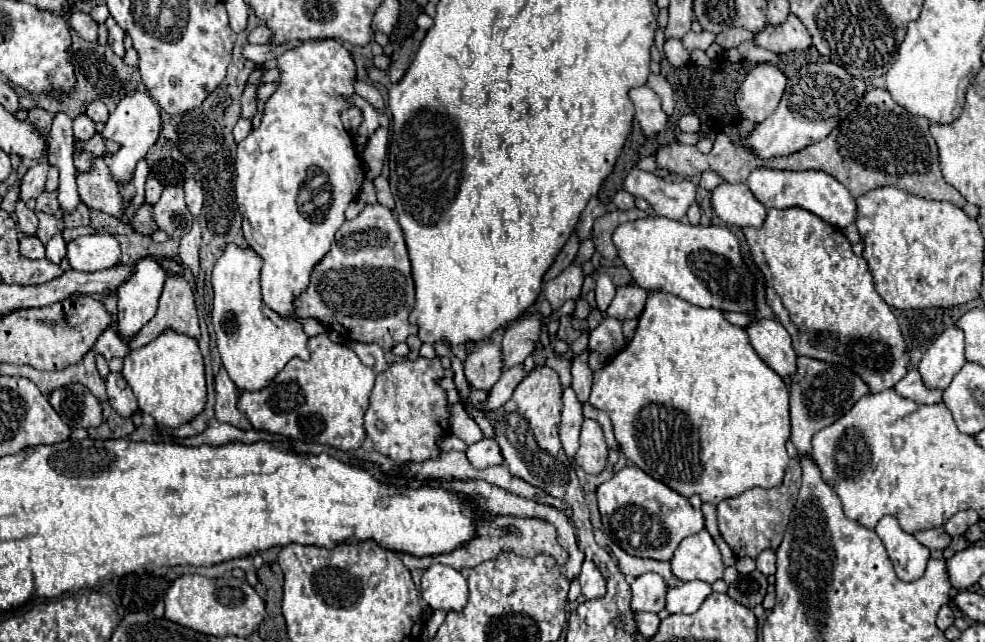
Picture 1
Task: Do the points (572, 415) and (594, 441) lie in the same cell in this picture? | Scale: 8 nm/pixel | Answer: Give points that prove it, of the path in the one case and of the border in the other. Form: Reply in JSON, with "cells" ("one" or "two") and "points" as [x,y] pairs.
{"cells":"two","points":[[573,462],[575,455],[577,454],[577,451],[580,447],[580,434],[584,418]]}

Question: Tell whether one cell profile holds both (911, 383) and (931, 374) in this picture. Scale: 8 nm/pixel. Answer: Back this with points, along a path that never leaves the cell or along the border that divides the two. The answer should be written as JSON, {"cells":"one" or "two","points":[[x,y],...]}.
{"cells":"two","points":[[916,368],[919,370],[919,373],[921,374],[921,379],[923,380],[925,387],[928,387],[929,389],[943,390]]}

